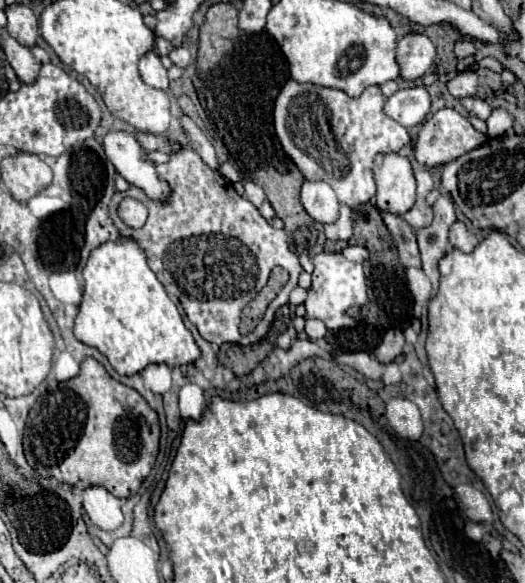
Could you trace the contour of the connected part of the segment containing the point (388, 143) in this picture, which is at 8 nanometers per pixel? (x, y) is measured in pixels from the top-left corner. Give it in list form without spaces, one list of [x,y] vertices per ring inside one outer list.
[[[288,80],[274,104],[274,130],[284,152],[292,158],[292,162],[298,166],[298,170],[304,174],[306,180],[328,182],[336,192],[338,200],[354,208],[358,204],[368,202],[376,194],[376,186],[372,178],[374,156],[398,152],[404,144],[410,142],[406,128],[394,122],[392,118],[388,118],[382,106],[384,106],[384,96],[378,86],[368,86],[358,98],[350,98],[342,90],[334,90],[334,88],[326,90],[314,84],[298,84],[296,80]]]

